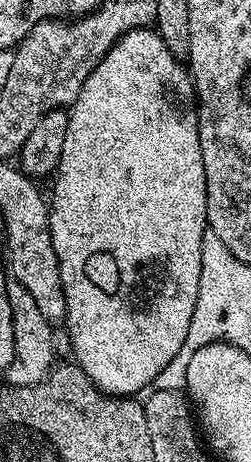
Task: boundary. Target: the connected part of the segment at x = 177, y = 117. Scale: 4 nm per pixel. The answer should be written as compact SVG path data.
M135 28L129 30L115 46L113 46L106 55L100 60L100 64L96 64L96 68L88 76L88 80L84 80L84 88L76 96L74 105L68 110L68 128L64 136L64 148L60 156L60 164L56 173L53 175L54 195L48 198L48 215L50 218L50 240L54 249L54 256L58 261L58 276L62 285L64 294L64 304L66 305L66 315L64 317L64 327L70 333L70 346L74 349L73 361L79 370L88 379L91 386L100 390L103 394L109 396L134 396L137 390L142 390L146 385L153 383L157 379L160 372L164 372L164 368L168 368L168 364L176 356L176 352L180 352L180 348L184 344L184 340L188 336L188 324L192 324L192 312L196 312L196 292L200 292L200 252L202 251L202 235L207 233L206 225L206 181L204 180L204 160L200 160L200 136L198 135L198 115L195 107L190 106L182 97L188 94L188 74L187 71L179 65L181 64L165 47L160 36L150 28Z

